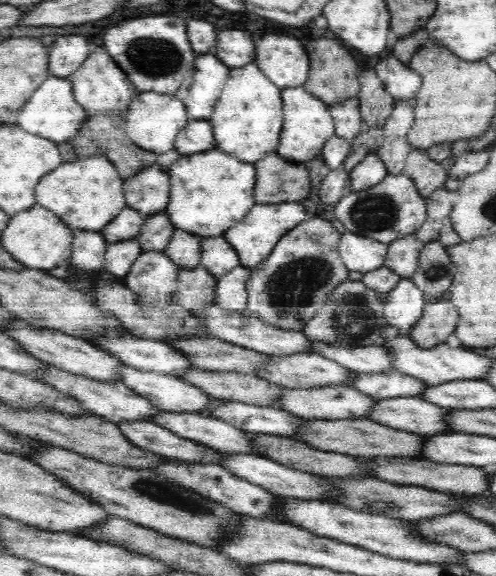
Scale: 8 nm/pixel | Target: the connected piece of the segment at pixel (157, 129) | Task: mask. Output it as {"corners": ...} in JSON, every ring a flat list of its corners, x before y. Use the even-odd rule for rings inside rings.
{"corners":[[158,91,139,92,128,106,124,117,126,121,124,131,128,138,141,148,152,150,158,154,174,148,178,133,191,121,182,99]]}

